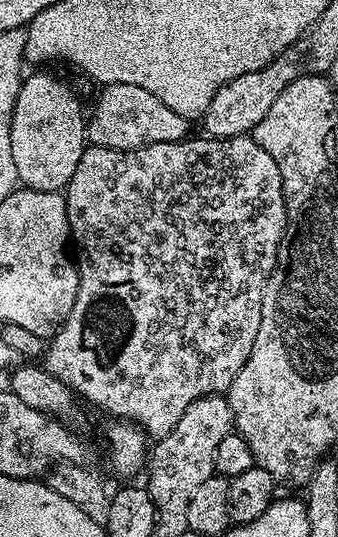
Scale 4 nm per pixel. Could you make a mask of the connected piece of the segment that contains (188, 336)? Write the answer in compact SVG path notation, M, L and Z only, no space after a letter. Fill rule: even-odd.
M253 135L229 136L223 140L217 138L194 139L187 138L185 140L177 140L176 142L160 142L152 146L137 148L131 152L121 152L111 148L87 147L85 154L80 158L79 164L76 165L76 174L72 174L72 182L68 182L68 186L64 190L72 244L73 247L74 244L78 247L78 256L76 252L78 293L76 294L76 306L72 306L72 314L68 314L68 318L61 328L54 333L48 347L45 349L44 366L53 376L60 378L70 389L73 389L85 403L87 400L88 403L95 404L96 407L103 408L106 412L111 412L109 414L111 417L138 425L146 433L147 437L150 438L166 436L172 430L172 426L176 426L176 422L180 422L180 414L184 414L184 410L188 410L188 406L192 406L192 402L196 402L205 396L225 393L229 389L230 383L236 378L236 374L240 374L244 362L248 362L248 354L252 354L252 342L256 342L256 330L260 330L262 291L278 257L278 244L282 241L282 231L286 229L286 203L284 202L280 170L276 170L276 162L272 162L272 154L268 154L268 150L264 150L264 146L260 146L254 141Z

